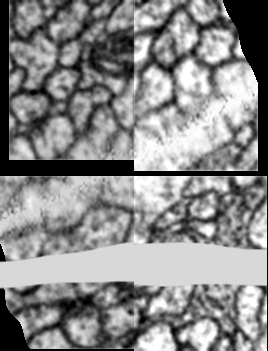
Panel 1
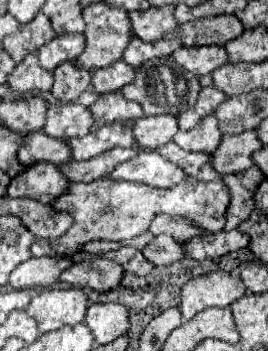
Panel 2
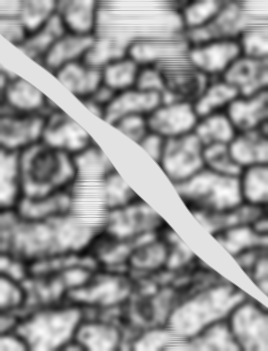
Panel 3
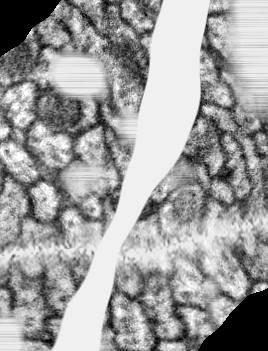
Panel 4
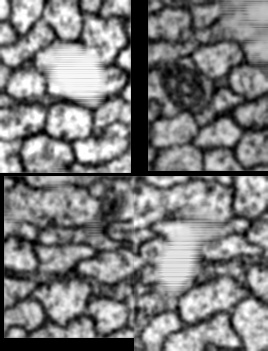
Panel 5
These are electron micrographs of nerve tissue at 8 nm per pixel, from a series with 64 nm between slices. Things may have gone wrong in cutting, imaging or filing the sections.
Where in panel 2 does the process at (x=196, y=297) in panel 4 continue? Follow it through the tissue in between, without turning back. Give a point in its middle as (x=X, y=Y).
(x=235, y=153)

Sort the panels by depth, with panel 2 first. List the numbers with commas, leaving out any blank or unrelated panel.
2, 1, 5, 3, 4

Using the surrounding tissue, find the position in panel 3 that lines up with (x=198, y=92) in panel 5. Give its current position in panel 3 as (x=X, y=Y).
(x=194, y=84)

